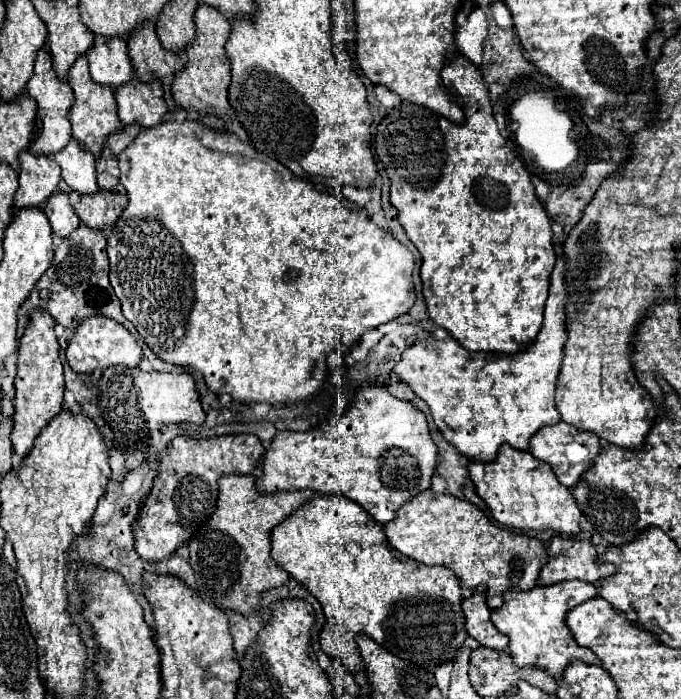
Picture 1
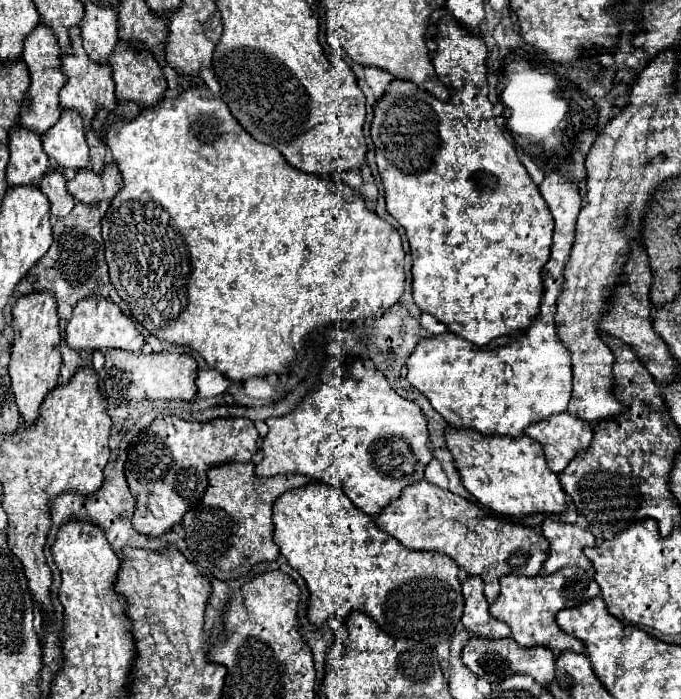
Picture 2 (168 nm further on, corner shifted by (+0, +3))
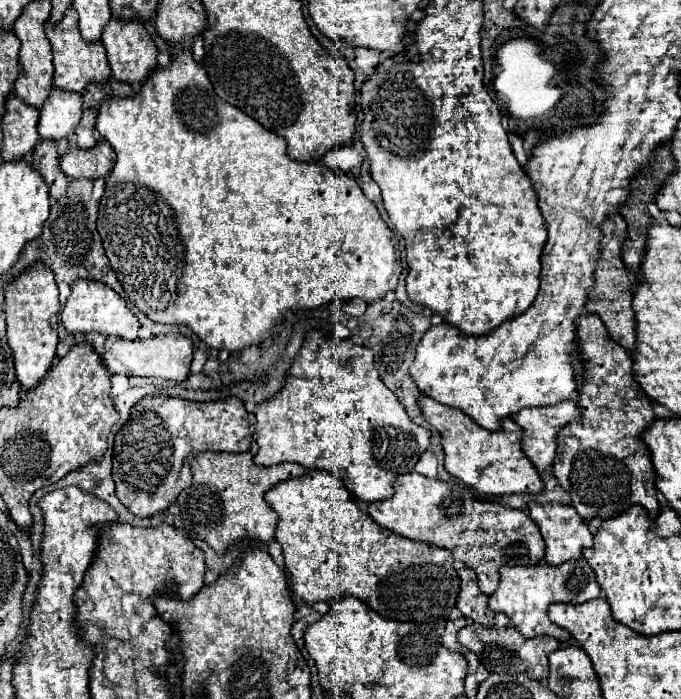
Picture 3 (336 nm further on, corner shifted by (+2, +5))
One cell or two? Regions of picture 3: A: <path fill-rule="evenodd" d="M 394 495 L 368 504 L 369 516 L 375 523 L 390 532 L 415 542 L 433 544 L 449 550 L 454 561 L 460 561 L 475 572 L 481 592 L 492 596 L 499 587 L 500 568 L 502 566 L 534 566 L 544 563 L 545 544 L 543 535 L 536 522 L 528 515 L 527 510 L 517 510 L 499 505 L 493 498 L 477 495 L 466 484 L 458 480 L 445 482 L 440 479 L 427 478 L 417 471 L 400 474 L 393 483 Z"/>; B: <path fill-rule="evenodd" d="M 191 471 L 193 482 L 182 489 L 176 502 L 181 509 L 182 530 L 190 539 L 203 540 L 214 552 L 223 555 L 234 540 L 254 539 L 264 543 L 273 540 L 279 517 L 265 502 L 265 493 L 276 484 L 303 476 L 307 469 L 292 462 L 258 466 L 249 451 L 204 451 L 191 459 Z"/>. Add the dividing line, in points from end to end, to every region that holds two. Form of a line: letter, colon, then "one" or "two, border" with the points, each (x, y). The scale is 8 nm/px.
A: one
B: one

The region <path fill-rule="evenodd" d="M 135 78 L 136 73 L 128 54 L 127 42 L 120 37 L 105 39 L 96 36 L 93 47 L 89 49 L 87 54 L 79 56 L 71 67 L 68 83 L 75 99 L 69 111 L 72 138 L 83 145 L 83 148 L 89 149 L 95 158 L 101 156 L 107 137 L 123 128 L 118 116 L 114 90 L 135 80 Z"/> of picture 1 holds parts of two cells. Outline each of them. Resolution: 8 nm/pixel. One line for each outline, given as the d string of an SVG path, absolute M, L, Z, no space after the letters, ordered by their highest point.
M96 36L86 57L89 72L97 85L116 90L136 78L127 42L123 38L105 39Z
M86 54L79 56L73 67L71 67L68 83L71 86L75 99L69 111L72 138L75 138L80 145L83 145L83 148L89 149L95 158L99 158L107 137L121 131L123 128L123 124L121 124L118 116L114 89L97 85L93 81L89 72Z

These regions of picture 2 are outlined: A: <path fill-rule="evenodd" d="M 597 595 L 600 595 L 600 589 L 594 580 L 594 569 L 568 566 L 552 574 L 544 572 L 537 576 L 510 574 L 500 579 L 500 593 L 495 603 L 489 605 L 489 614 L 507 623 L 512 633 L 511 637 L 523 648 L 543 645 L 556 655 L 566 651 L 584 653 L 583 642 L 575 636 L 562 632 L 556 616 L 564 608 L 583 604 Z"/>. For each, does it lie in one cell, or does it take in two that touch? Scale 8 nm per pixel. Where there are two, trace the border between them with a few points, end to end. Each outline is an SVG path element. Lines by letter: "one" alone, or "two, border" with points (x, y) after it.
A: one

